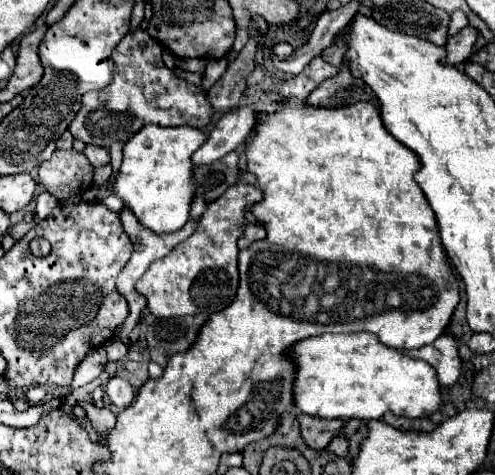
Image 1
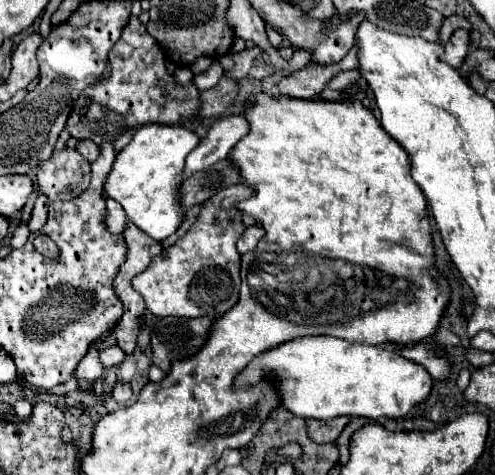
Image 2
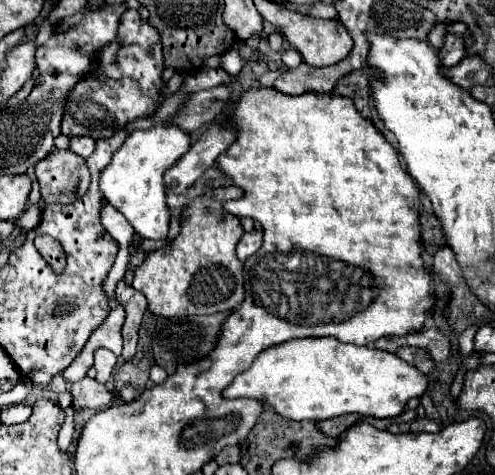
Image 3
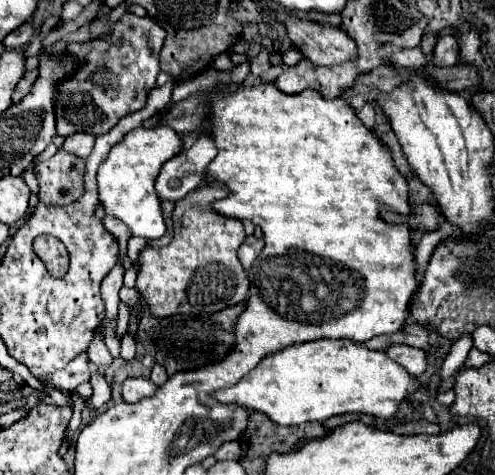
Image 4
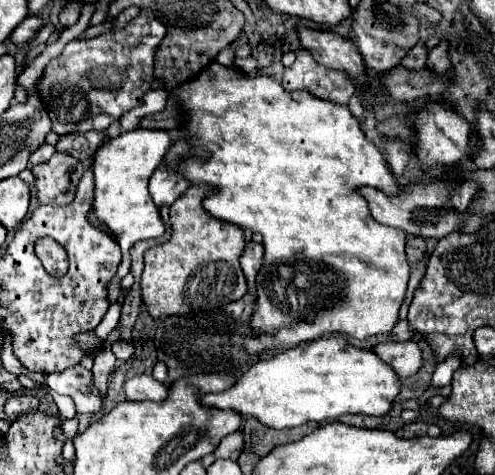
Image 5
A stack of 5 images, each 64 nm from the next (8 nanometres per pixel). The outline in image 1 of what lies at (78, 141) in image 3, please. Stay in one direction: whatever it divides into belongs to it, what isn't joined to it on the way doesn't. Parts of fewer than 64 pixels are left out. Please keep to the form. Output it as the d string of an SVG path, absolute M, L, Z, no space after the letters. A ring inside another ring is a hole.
M88 144L86 150L84 150L84 154L86 154L86 158L90 160L90 164L92 164L94 168L100 168L100 166L110 164L110 152L108 152L106 148L100 148L100 146L92 146L92 144Z

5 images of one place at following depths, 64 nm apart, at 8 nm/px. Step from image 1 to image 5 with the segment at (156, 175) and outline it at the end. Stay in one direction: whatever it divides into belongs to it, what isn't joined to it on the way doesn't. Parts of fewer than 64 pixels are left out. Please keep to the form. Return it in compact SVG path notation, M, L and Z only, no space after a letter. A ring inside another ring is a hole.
M138 128L112 138L94 154L94 180L96 180L94 212L98 220L106 226L106 230L120 242L122 259L116 273L120 279L130 272L128 252L132 244L148 238L160 238L164 234L164 222L148 192L148 180L170 148L172 138L166 130Z

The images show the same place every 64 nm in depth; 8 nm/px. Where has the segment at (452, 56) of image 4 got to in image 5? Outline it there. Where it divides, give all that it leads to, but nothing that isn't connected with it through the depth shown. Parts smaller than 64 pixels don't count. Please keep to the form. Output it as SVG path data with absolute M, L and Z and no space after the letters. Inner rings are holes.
M442 40L438 46L434 46L428 54L428 68L434 68L434 72L442 74L452 68L450 64L450 44Z

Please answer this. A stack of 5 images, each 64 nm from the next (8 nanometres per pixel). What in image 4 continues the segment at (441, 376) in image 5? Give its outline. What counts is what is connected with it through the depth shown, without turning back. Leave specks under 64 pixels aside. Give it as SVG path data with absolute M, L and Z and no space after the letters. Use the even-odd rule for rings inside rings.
M472 334L462 336L460 340L456 340L448 352L448 356L444 358L442 364L442 378L450 378L452 374L458 372L458 368L464 364L468 352L472 350Z

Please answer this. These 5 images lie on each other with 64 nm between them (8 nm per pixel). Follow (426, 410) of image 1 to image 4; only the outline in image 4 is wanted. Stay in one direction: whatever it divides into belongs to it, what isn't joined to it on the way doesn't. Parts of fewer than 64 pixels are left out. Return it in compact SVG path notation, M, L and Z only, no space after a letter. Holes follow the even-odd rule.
M310 340L302 344L292 344L282 348L280 352L264 356L254 370L242 376L234 386L214 392L214 398L222 404L242 404L248 410L264 412L272 422L280 426L304 424L310 420L324 422L338 414L368 414L374 418L392 418L398 410L398 404L420 388L416 376L404 370L398 362L388 358L384 352L368 350L362 344L354 344L348 340Z

